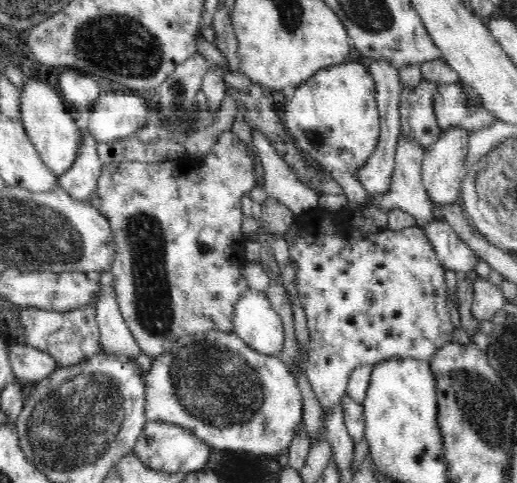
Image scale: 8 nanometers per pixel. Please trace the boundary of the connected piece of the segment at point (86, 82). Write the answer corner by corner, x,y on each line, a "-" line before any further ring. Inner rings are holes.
60,72
58,82
65,100
74,106
76,112
86,112
104,91
93,76
78,72

